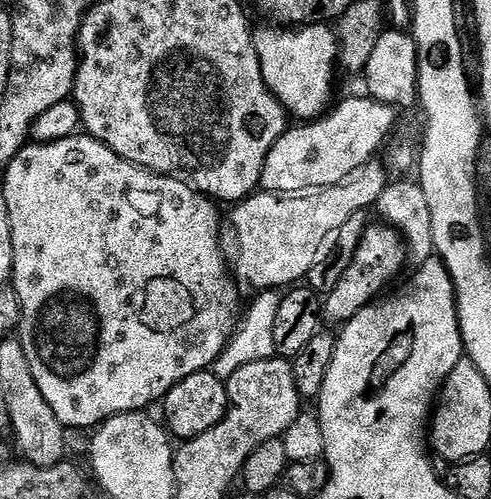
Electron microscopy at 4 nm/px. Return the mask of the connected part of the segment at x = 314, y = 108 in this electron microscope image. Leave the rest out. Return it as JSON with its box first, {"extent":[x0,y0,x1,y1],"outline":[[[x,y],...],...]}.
{"extent":[253,23,338,123],"outline":[[[315,23],[313,25],[303,25],[298,28],[294,27],[270,27],[274,29],[258,29],[253,30],[254,46],[256,47],[256,55],[260,59],[260,71],[264,75],[264,83],[272,91],[272,95],[276,95],[276,99],[285,107],[287,114],[291,118],[297,119],[299,122],[305,123],[315,120],[327,112],[331,108],[332,100],[330,101],[330,84],[334,81],[334,69],[336,73],[336,62],[338,59],[338,34],[333,28],[330,29],[326,23]]]}

